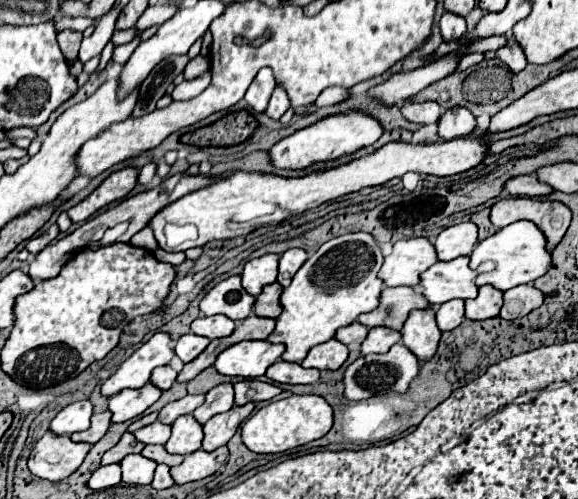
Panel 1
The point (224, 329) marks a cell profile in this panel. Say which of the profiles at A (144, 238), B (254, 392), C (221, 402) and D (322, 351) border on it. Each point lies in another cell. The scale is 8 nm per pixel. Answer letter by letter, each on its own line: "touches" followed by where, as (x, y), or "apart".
A: apart
B: apart
C: apart
D: apart

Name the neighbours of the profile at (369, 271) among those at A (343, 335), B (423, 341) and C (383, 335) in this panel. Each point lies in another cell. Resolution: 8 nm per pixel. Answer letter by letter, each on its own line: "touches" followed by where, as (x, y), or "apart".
A: touches (344, 325)
B: apart
C: apart

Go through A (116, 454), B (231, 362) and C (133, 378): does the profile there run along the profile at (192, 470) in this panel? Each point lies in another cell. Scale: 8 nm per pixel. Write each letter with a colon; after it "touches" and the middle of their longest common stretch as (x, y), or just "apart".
A: apart
B: apart
C: apart

